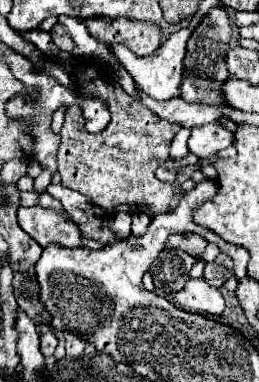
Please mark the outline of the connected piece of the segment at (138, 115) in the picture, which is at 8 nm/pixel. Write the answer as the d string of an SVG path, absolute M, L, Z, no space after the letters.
M103 77L86 84L81 95L101 99L111 111L111 121L103 131L89 133L83 127L83 111L77 105L67 109L57 153L57 169L61 173L63 187L85 195L107 215L119 211L141 211L149 217L169 213L177 189L173 183L159 181L155 171L169 159L171 139L181 125L157 117L153 111L143 107L141 101L125 93L117 82Z

